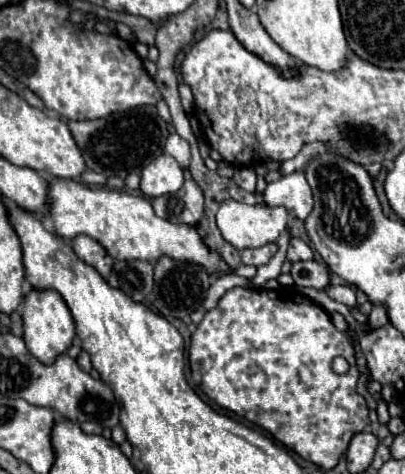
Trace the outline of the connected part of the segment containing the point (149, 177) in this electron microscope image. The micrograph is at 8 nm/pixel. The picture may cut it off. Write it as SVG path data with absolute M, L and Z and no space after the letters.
M169 154L157 156L141 174L141 192L157 198L163 194L175 194L183 186L183 170Z

